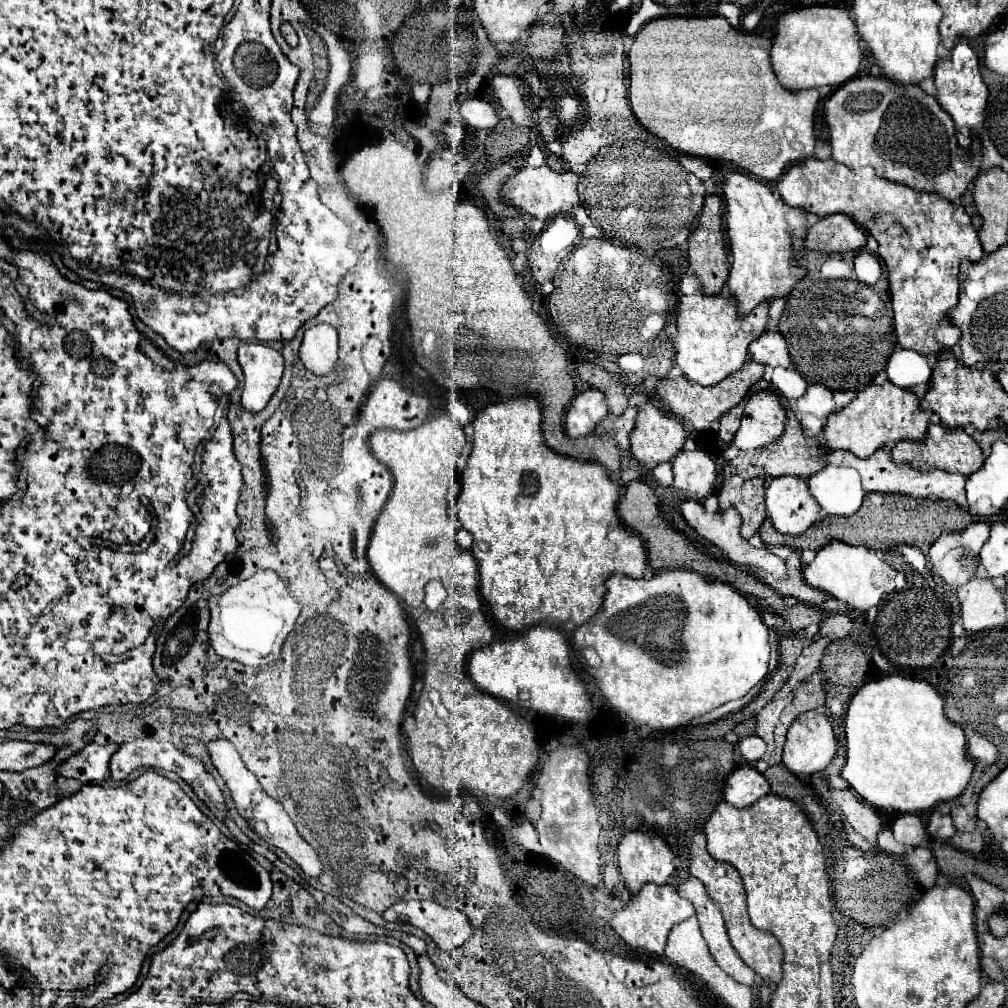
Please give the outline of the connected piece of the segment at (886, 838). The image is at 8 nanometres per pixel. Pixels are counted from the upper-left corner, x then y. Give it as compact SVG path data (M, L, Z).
M884 829L878 833L878 845L880 845L880 849L884 849L890 855L902 855L906 851L906 847L892 837L890 829Z

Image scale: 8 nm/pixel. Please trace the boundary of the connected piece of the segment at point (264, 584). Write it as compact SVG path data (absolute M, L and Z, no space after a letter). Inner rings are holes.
M260 569L250 579L240 581L222 595L208 599L212 613L208 637L220 657L240 661L244 665L266 665L280 657L280 649L292 631L302 605L290 593L282 577L272 569Z

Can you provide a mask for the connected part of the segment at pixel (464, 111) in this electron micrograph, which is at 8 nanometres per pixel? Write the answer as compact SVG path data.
M478 97L464 99L460 115L462 115L464 123L474 129L494 129L498 123L498 115L496 115L494 107L488 101L478 99Z

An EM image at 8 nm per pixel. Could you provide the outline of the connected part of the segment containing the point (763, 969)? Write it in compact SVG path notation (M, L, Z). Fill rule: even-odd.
M704 833L694 835L692 845L690 845L690 853L692 853L690 873L704 883L708 895L722 909L722 917L724 917L724 923L726 923L726 929L728 929L728 937L730 937L736 953L756 973L778 983L782 979L782 947L772 933L760 931L750 923L748 909L746 909L746 893L744 893L744 885L742 885L738 871L730 863L720 863L720 861L710 857L710 853L706 851L706 835Z

